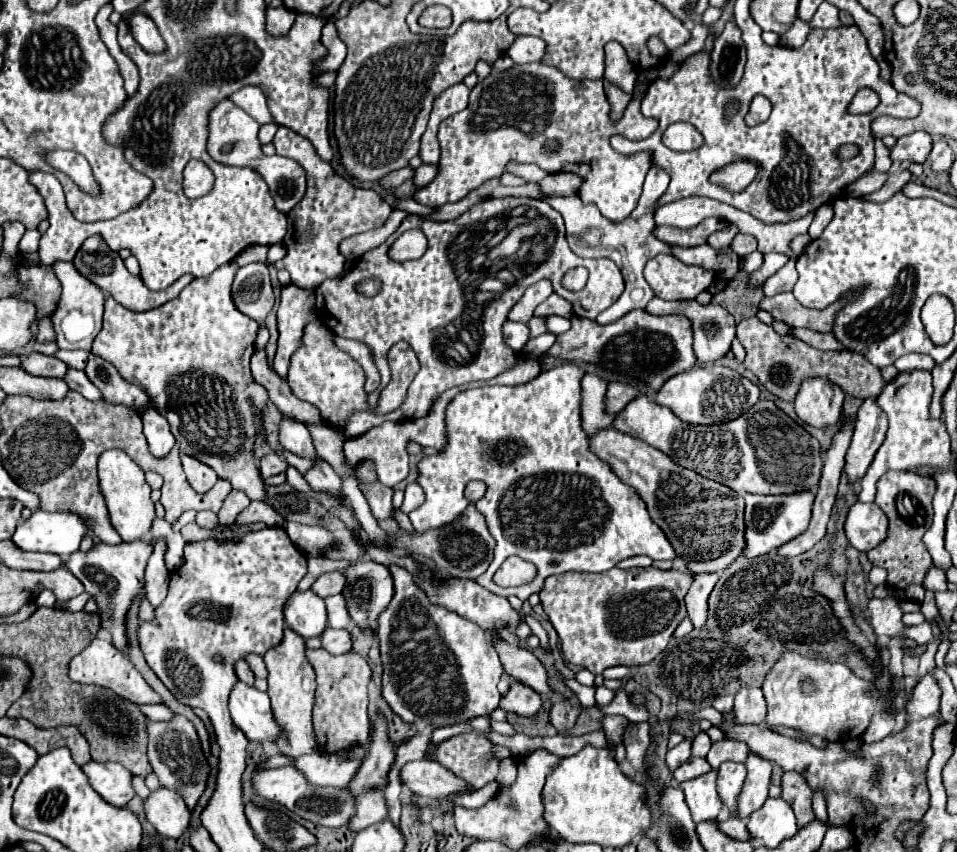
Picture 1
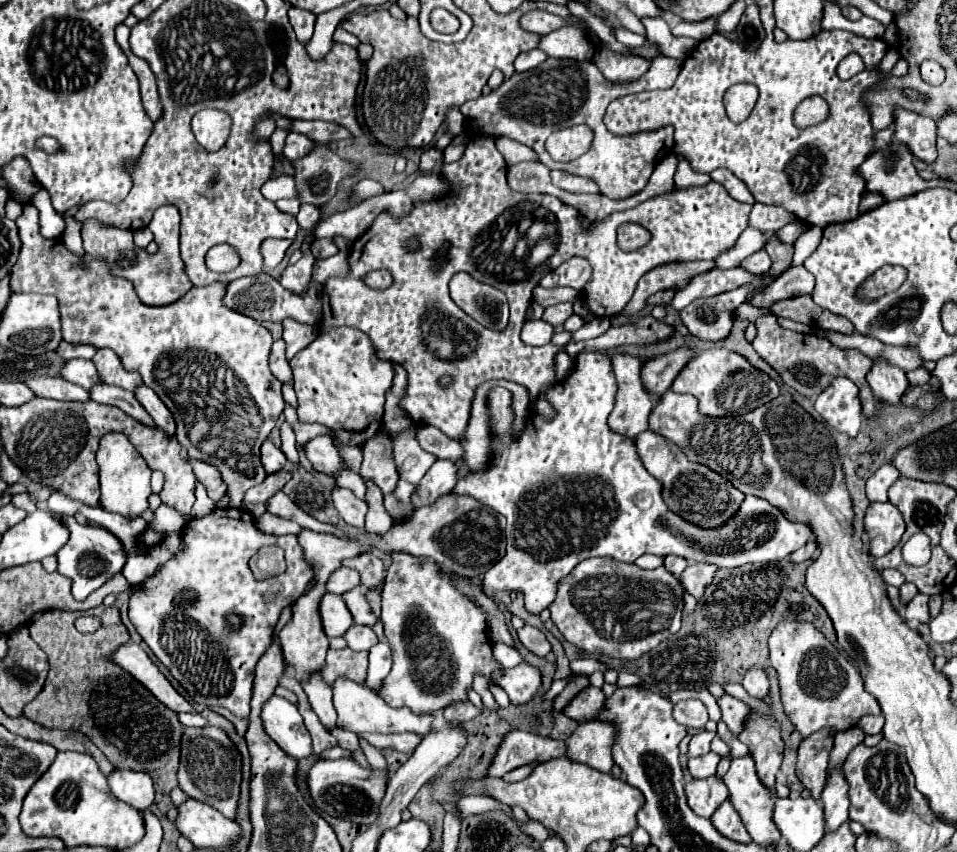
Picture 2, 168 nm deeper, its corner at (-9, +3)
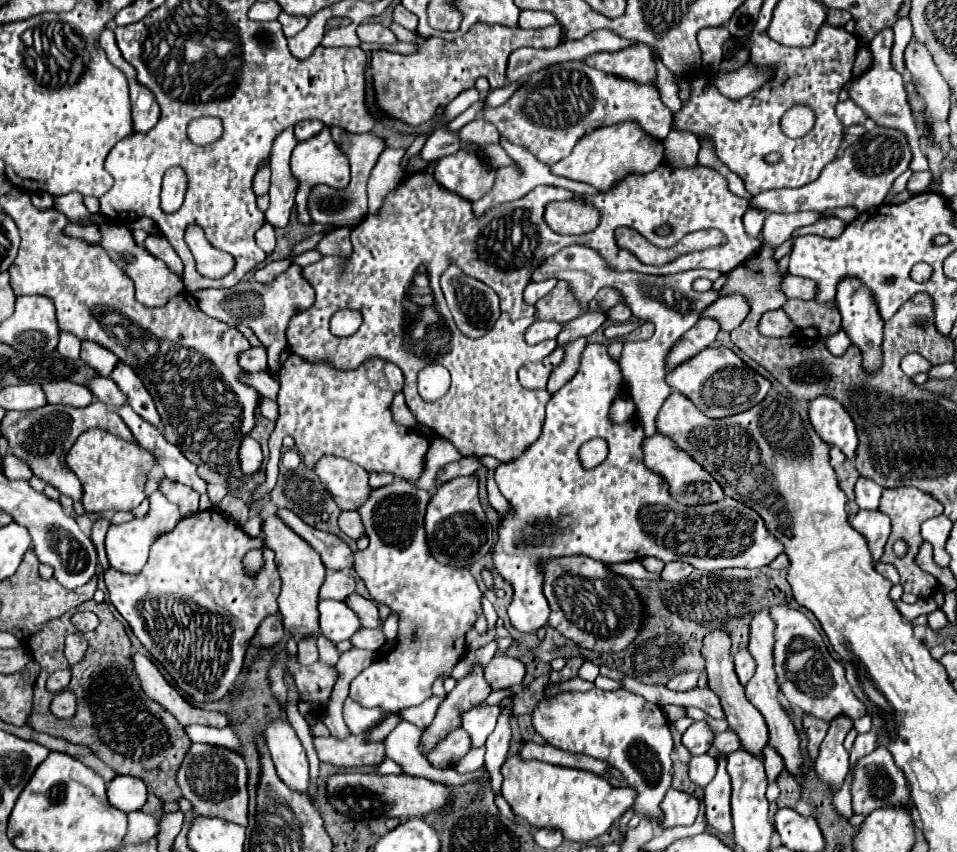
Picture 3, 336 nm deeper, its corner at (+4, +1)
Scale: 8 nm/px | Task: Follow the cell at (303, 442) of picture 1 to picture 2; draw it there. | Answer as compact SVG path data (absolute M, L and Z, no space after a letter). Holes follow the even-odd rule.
M325 435L309 441L307 447L305 447L305 455L311 461L315 471L331 475L333 479L337 479L343 469L349 469L349 465L343 461L339 449Z

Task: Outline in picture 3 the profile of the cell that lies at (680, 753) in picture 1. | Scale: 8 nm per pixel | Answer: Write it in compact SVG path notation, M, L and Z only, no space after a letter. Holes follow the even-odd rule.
M696 721L692 727L688 727L682 735L682 745L692 753L692 755L704 755L710 745L712 745L712 731L704 721Z

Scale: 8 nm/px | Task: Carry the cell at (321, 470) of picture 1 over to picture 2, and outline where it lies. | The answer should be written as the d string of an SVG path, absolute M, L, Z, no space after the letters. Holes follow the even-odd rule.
M335 489L333 491L333 503L337 505L339 515L353 527L363 527L365 525L365 513L367 513L367 503L357 499L353 491L349 489Z

